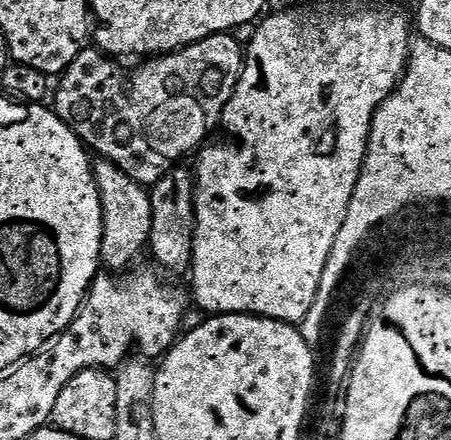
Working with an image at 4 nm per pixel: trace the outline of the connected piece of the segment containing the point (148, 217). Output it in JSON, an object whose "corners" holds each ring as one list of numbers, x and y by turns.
{"corners":[[98,163,95,168,97,190,101,195,101,254,100,263,106,269,123,268,133,260,140,248,144,249,151,234,152,212,149,192,136,183,126,172,119,171,114,164]]}

